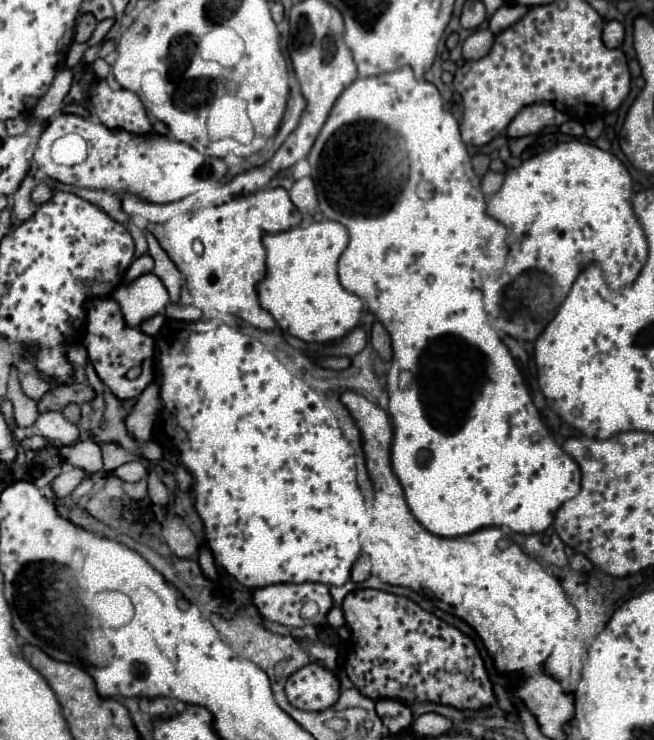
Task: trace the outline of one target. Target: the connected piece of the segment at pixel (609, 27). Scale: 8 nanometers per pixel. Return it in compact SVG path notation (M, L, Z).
M608 21L602 33L602 41L606 47L620 47L624 41L624 27L618 21Z

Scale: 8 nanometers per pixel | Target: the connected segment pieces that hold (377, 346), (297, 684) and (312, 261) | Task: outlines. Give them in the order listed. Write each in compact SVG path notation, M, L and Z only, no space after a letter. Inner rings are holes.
M374 323L374 327L372 327L372 347L374 347L374 351L382 357L382 359L386 359L386 361L390 361L392 359L392 347L390 347L390 335L386 333L386 329L384 329L384 325L382 323Z
M312 661L290 675L285 691L294 707L304 711L324 711L338 701L340 681L332 671Z
M316 221L308 227L292 227L282 233L266 233L262 237L266 247L266 277L258 285L260 305L274 317L278 327L306 343L330 343L348 335L360 321L362 299L346 289L338 281L338 259L348 245L348 231L338 221Z

